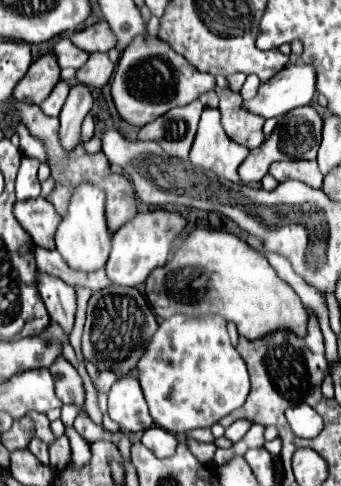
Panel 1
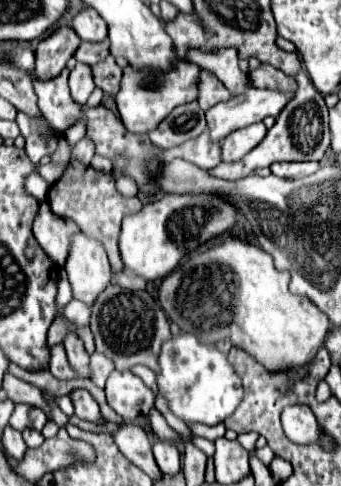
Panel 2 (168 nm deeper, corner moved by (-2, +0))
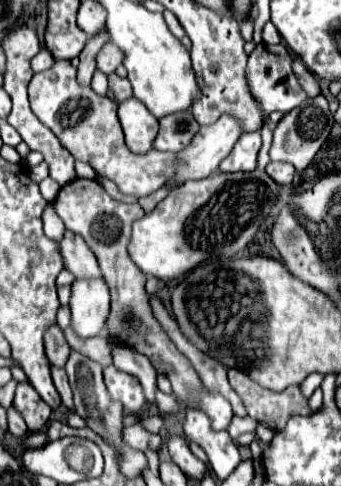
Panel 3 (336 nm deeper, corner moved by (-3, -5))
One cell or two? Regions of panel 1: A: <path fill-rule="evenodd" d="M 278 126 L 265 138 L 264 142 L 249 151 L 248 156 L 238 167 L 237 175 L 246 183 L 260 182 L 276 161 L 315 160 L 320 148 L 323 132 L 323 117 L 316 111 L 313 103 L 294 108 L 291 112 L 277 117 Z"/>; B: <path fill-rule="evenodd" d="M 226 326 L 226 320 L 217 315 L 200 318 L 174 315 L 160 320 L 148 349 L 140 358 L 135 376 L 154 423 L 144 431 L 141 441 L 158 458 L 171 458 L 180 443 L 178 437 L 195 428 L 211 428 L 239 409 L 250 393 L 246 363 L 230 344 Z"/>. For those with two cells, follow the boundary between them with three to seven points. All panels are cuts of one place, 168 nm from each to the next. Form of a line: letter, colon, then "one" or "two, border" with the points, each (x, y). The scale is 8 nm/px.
A: one
B: two, border (154, 424), (166, 430), (178, 436)

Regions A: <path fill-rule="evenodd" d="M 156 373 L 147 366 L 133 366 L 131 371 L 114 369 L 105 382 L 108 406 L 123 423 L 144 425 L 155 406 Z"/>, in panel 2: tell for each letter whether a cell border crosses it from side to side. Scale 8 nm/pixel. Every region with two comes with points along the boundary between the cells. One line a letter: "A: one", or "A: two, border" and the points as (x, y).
A: two, border (130, 371), (135, 373), (155, 393)

